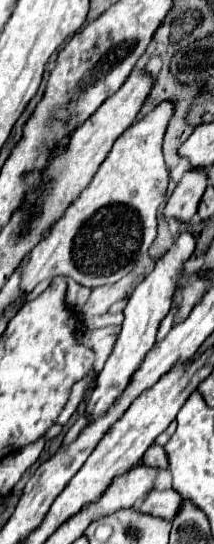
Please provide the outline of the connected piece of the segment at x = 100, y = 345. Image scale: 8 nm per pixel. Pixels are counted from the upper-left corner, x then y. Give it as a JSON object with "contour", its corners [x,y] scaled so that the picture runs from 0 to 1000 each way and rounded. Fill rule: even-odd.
{"contour":[[[509,597],[509,601],[472,601],[472,605],[435,605],[435,608],[397,608],[379,616],[379,631],[397,631],[407,638],[425,638],[444,645],[444,667],[435,667],[435,678],[444,686],[463,686],[500,664],[500,656],[519,653],[528,645],[528,634],[537,634],[537,623],[556,616],[556,601],[537,597]]]}

